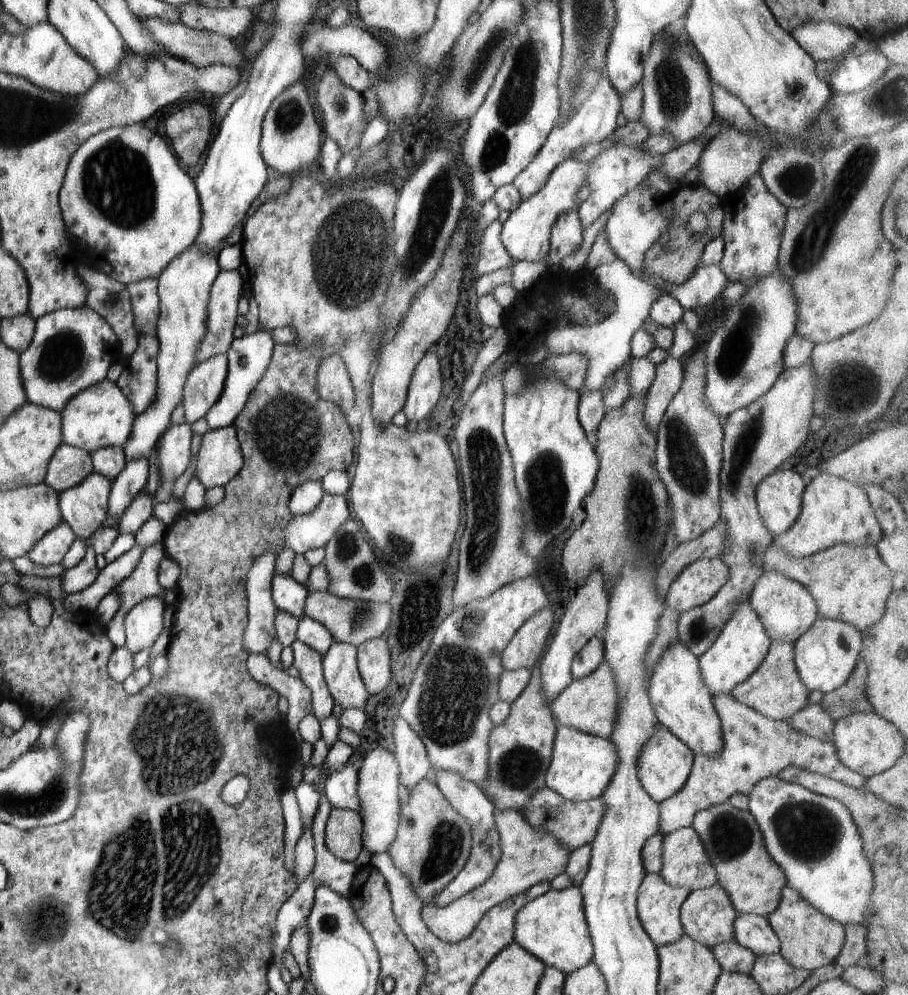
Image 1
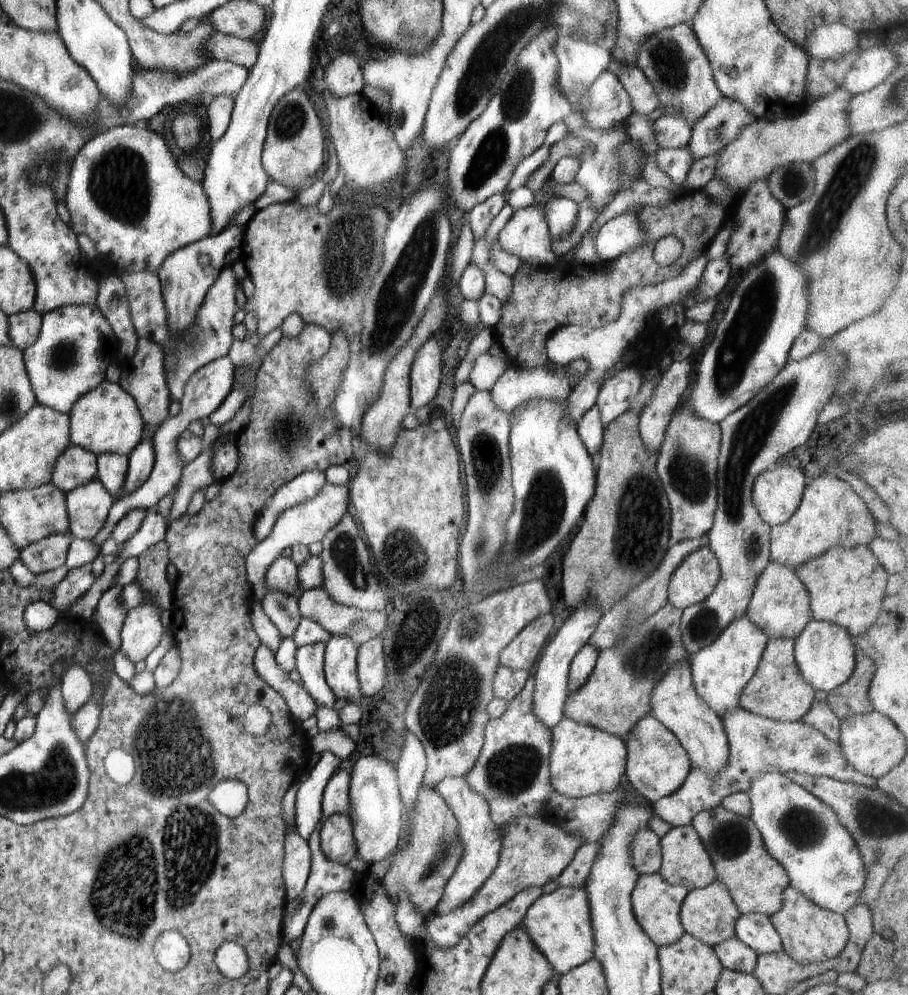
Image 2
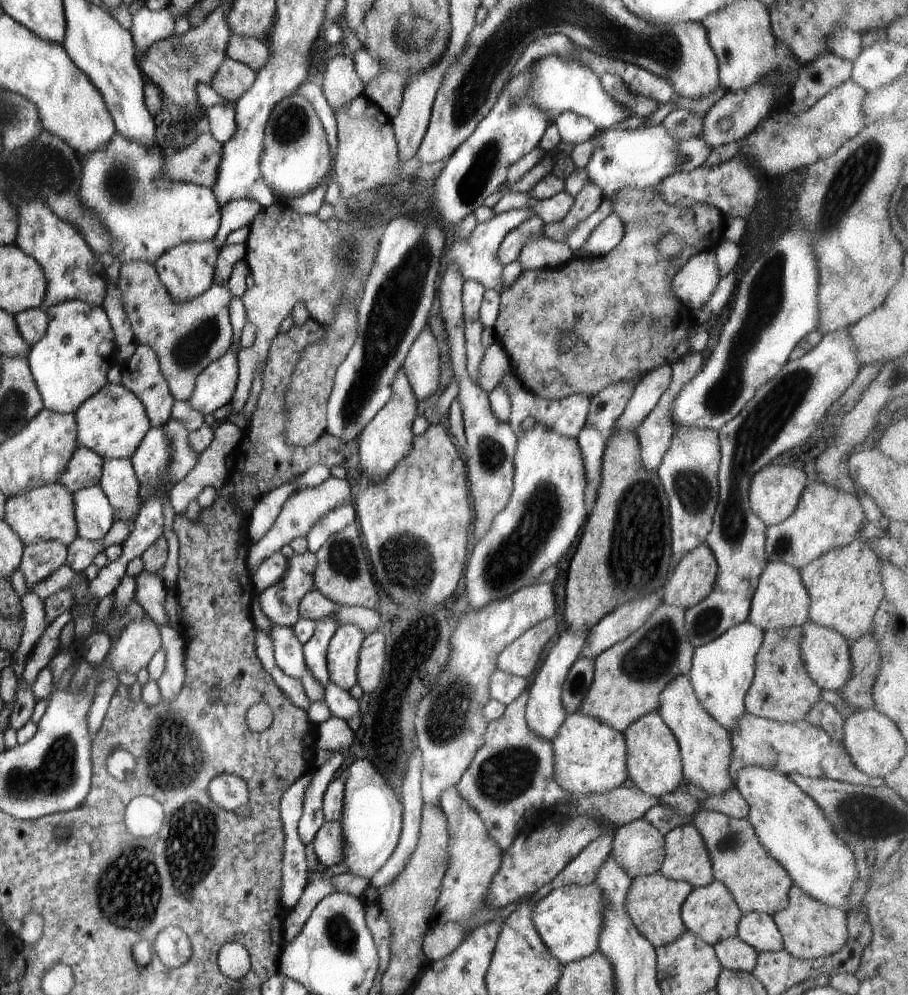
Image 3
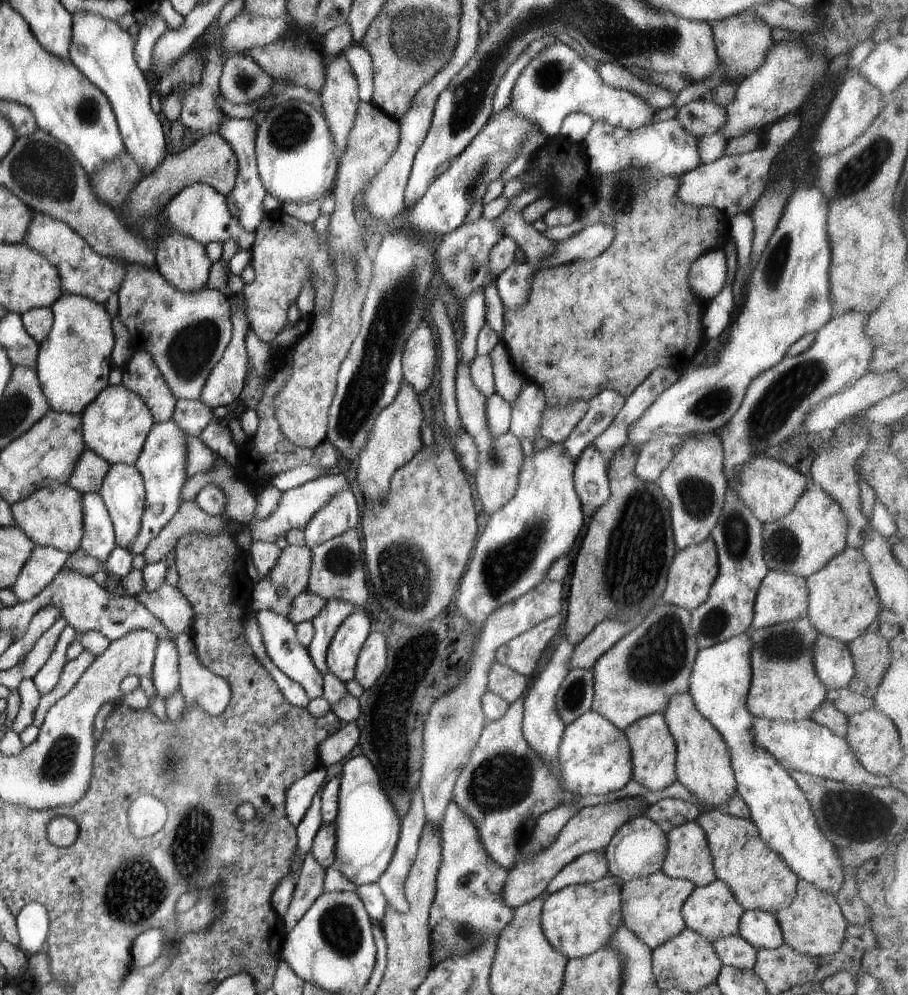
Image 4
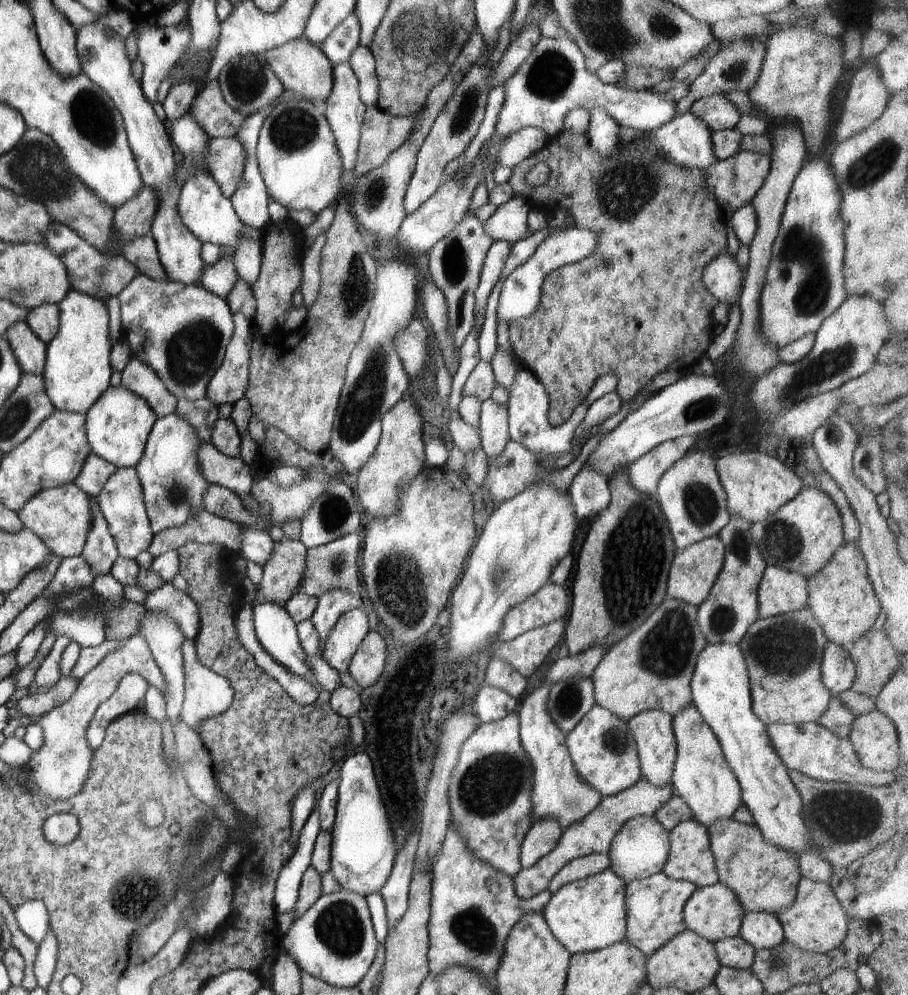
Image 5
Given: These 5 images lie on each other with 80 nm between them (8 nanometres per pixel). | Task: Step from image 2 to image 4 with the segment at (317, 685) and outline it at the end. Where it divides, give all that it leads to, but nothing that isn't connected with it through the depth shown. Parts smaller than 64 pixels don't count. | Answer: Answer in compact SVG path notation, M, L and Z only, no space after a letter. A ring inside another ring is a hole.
M328 599L326 602L326 606L320 611L320 614L311 620L315 635L307 648L314 666L321 672L321 675L329 672L326 657L332 637L344 619L359 610L358 607L339 599Z

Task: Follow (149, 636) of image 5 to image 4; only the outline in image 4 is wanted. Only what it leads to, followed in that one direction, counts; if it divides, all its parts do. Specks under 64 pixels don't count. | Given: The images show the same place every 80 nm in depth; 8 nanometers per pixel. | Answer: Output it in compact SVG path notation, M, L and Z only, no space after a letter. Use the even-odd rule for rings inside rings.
M175 636L158 637L158 646L153 662L151 679L156 693L165 702L165 698L180 689L179 658L177 653Z

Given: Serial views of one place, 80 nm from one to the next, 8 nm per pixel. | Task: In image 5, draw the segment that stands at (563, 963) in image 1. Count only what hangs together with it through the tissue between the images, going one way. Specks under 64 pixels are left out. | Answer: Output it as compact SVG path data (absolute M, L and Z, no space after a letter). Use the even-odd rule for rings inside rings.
M610 868L593 877L564 885L551 896L542 914L548 928L571 956L599 951L625 938L626 885Z

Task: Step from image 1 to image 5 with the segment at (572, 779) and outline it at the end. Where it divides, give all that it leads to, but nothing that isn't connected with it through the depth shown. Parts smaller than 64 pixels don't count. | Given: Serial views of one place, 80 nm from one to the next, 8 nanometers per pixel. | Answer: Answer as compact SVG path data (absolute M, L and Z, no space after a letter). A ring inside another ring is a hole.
M594 705L586 716L565 736L576 776L602 798L615 795L641 780L640 761L628 723L609 710Z

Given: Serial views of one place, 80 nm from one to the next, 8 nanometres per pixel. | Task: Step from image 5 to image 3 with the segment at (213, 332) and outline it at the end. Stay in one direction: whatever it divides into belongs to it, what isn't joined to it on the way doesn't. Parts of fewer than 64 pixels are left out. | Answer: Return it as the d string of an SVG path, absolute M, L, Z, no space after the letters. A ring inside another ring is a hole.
M136 261L120 267L117 286L123 296L127 322L136 342L153 348L166 384L176 401L187 402L193 393L196 377L231 348L234 332L228 308L234 296L227 284L214 283L193 301L173 303L154 265Z

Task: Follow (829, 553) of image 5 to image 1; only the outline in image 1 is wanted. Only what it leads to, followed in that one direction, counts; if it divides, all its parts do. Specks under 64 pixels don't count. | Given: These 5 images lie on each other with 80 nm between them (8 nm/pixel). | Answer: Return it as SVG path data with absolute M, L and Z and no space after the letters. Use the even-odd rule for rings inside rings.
M824 473L807 481L796 522L785 533L774 537L774 543L797 557L816 554L835 544L876 547L880 540L882 531L867 492L846 479Z

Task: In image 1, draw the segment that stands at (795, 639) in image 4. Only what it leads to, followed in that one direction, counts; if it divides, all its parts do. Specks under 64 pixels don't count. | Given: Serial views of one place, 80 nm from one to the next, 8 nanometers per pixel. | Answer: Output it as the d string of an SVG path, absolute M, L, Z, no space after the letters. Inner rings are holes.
M781 640L771 641L766 658L748 678L744 679L744 682L735 686L731 695L738 702L753 708L756 712L768 718L777 721L790 718L793 714L808 706L807 698L810 692L796 672L794 657L793 643L782 642Z

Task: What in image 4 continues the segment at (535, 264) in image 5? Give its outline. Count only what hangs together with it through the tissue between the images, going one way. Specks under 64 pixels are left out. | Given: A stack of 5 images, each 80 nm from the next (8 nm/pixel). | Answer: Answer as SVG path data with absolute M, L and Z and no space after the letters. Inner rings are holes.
M606 223L588 225L570 240L556 243L555 253L545 262L544 267L592 260L612 244L614 237L615 230L612 225ZM518 261L497 275L494 283L500 295L500 301L506 309L519 309L529 299L529 280L535 270L530 265Z

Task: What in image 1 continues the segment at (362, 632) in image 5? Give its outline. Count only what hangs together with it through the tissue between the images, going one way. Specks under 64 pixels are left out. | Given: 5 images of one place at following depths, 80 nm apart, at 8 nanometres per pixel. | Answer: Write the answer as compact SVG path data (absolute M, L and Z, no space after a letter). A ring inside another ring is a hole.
M332 643L323 656L323 675L329 693L342 710L364 709L370 694L357 667L357 646Z

